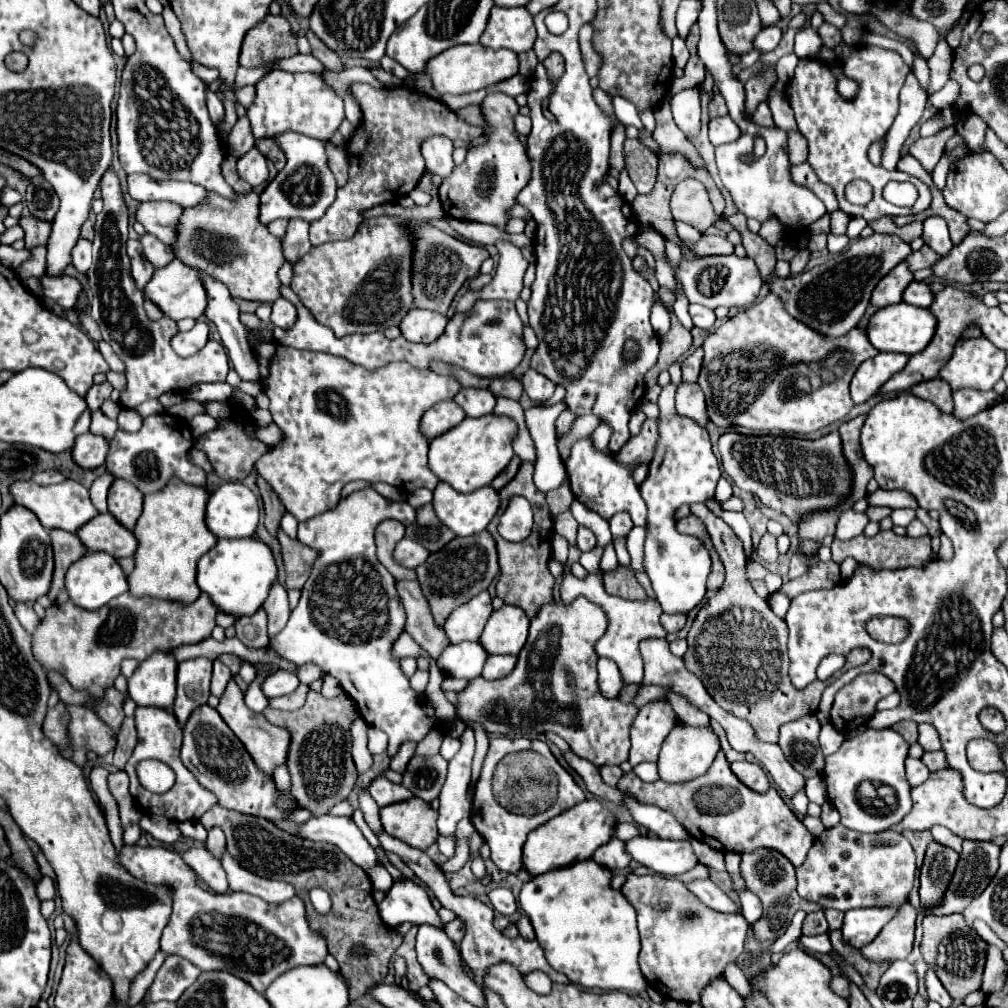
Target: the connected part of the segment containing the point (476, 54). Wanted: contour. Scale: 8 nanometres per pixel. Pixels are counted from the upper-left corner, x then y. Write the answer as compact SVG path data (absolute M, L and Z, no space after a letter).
M463 44L435 56L431 62L427 62L425 72L433 78L433 88L437 90L439 96L469 94L515 76L519 72L519 60L517 60L517 54L511 50L487 50L481 44L473 44L473 46Z

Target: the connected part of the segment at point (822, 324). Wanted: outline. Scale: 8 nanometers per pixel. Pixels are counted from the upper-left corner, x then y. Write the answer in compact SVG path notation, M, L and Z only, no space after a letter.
M871 234L869 238L859 238L845 252L835 254L829 262L815 266L799 276L773 278L773 292L781 296L785 310L791 316L825 336L837 338L859 324L877 282L911 252L911 246L899 240L899 236Z

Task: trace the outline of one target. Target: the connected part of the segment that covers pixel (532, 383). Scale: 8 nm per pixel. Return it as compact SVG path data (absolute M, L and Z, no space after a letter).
M527 370L521 378L521 384L523 384L523 390L527 392L527 396L535 402L535 404L543 404L547 402L553 392L555 392L555 384L545 378L543 374L535 372L535 370Z

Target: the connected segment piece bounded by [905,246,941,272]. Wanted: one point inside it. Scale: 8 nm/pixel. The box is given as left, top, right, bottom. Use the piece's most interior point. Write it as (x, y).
(924, 258)

